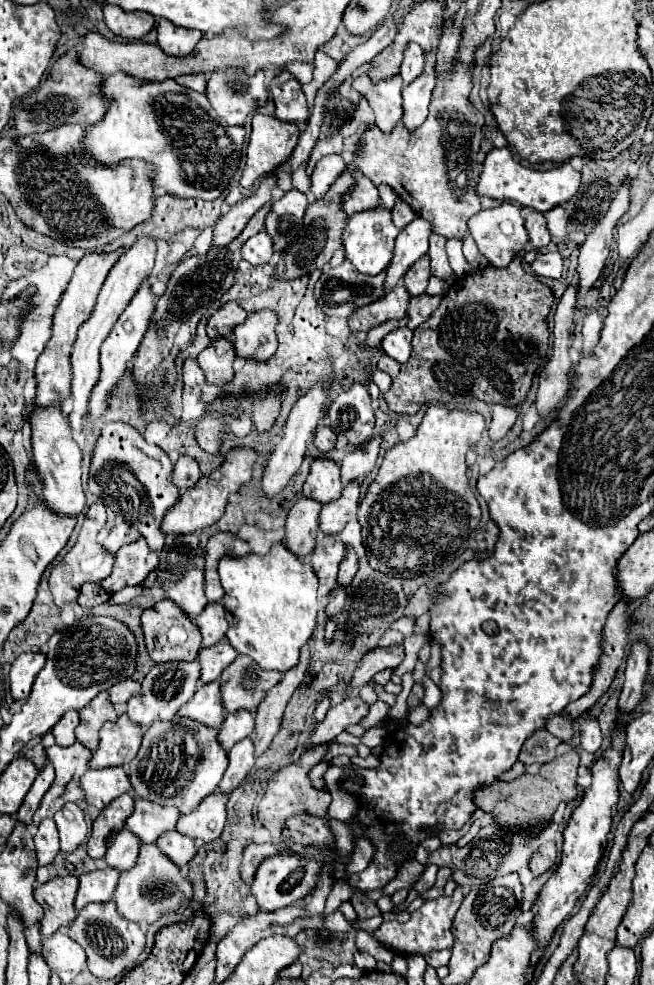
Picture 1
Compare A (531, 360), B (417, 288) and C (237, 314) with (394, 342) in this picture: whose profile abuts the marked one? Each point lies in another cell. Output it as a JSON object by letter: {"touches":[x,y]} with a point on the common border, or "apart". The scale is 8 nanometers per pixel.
{"A":{"touches":[409,356]},"B":"apart","C":"apart"}

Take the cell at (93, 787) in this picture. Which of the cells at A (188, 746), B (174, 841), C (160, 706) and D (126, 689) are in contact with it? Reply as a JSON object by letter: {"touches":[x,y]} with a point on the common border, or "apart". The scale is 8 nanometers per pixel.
{"A":{"touches":[128,777]},"B":"apart","C":"apart","D":"apart"}

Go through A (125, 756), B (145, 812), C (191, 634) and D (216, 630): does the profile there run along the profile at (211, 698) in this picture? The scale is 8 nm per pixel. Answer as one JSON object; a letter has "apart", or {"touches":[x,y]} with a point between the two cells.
{"A":"apart","B":"apart","C":"apart","D":"apart"}

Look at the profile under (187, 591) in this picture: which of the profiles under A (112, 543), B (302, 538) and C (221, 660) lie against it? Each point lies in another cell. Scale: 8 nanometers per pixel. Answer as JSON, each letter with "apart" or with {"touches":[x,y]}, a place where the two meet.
{"A":"apart","B":"apart","C":"apart"}

